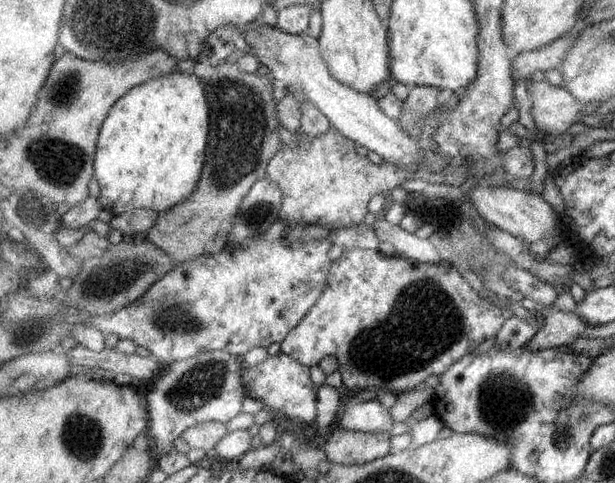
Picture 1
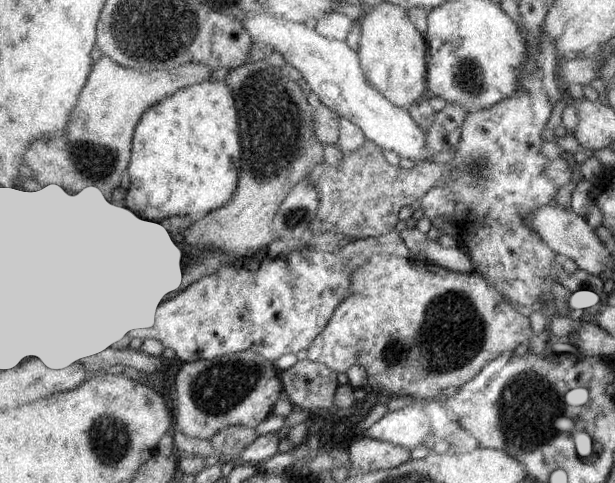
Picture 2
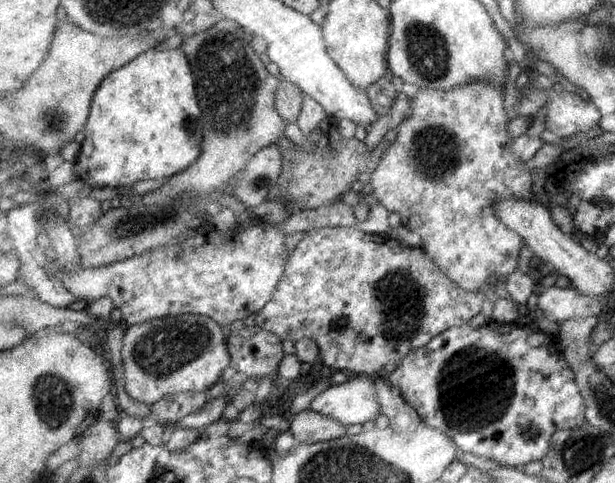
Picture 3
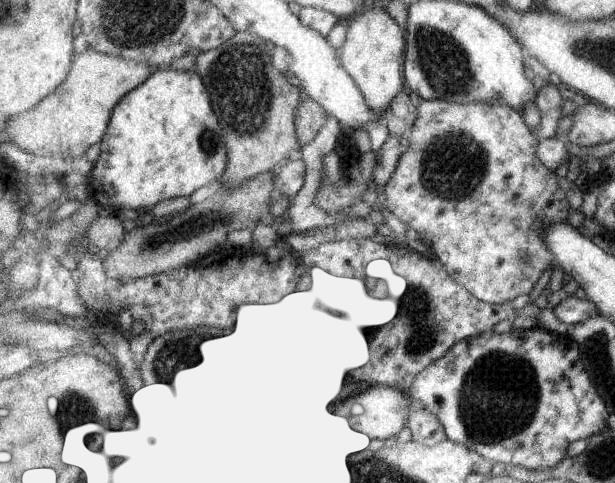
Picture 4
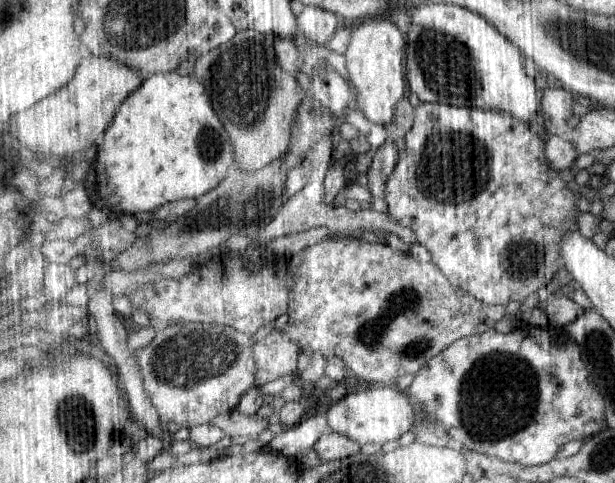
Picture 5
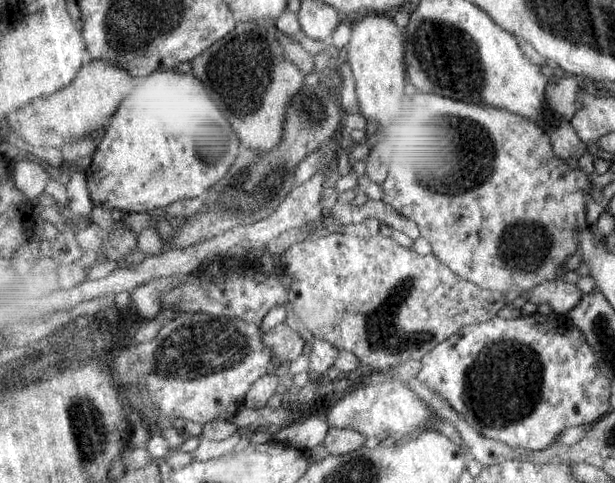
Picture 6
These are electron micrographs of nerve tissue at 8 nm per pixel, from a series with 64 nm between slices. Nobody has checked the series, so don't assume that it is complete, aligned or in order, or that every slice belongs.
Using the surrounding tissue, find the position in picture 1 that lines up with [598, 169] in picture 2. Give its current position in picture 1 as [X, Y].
[566, 156]

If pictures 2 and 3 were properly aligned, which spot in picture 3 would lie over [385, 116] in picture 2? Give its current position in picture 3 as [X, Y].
[344, 88]

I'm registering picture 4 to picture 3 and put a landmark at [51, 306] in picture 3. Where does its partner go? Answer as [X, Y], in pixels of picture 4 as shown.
[72, 325]

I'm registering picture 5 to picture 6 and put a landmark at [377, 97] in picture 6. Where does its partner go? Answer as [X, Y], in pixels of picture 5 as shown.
[378, 106]

